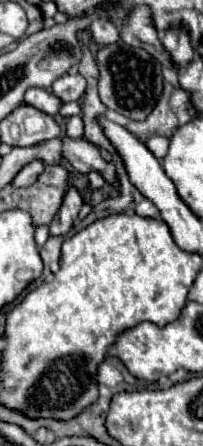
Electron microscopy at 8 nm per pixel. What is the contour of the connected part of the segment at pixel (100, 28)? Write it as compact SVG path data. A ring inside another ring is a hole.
M109 17L97 19L91 25L91 33L93 33L93 39L97 45L109 45L109 43L115 43L119 39L119 29Z

